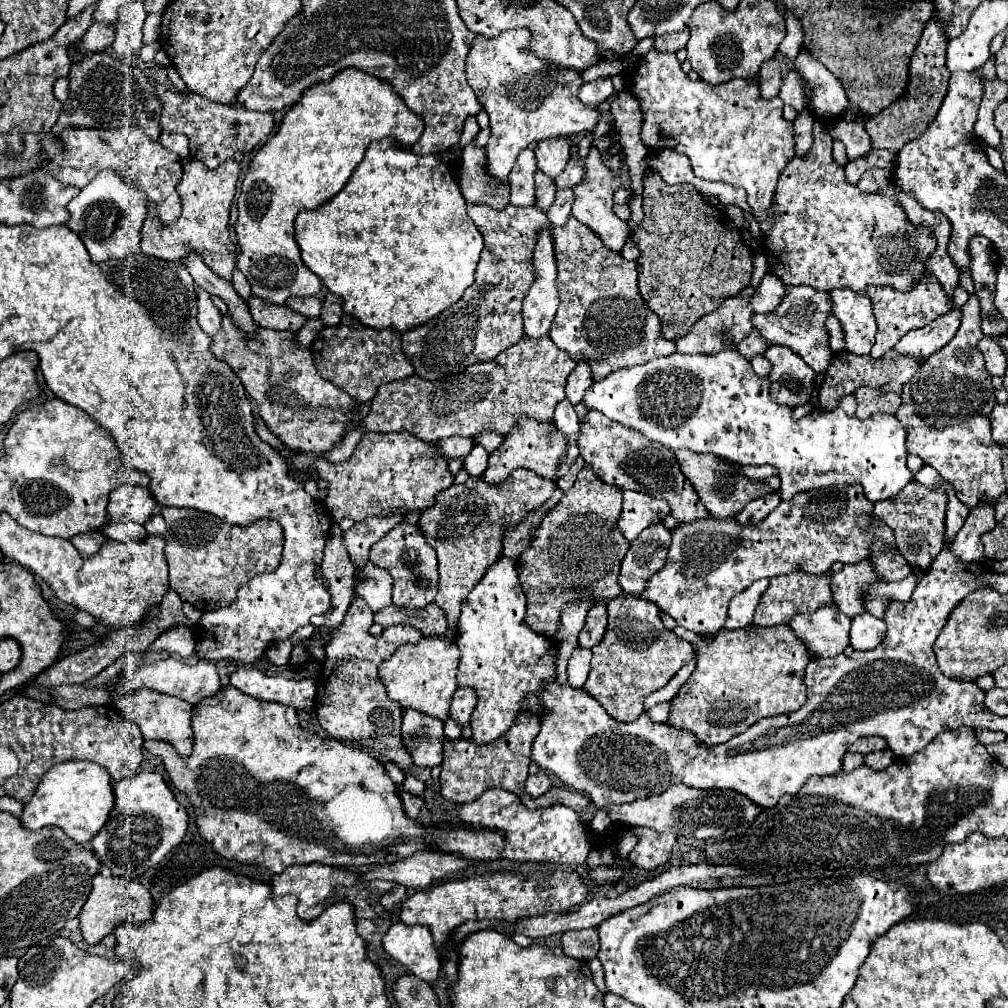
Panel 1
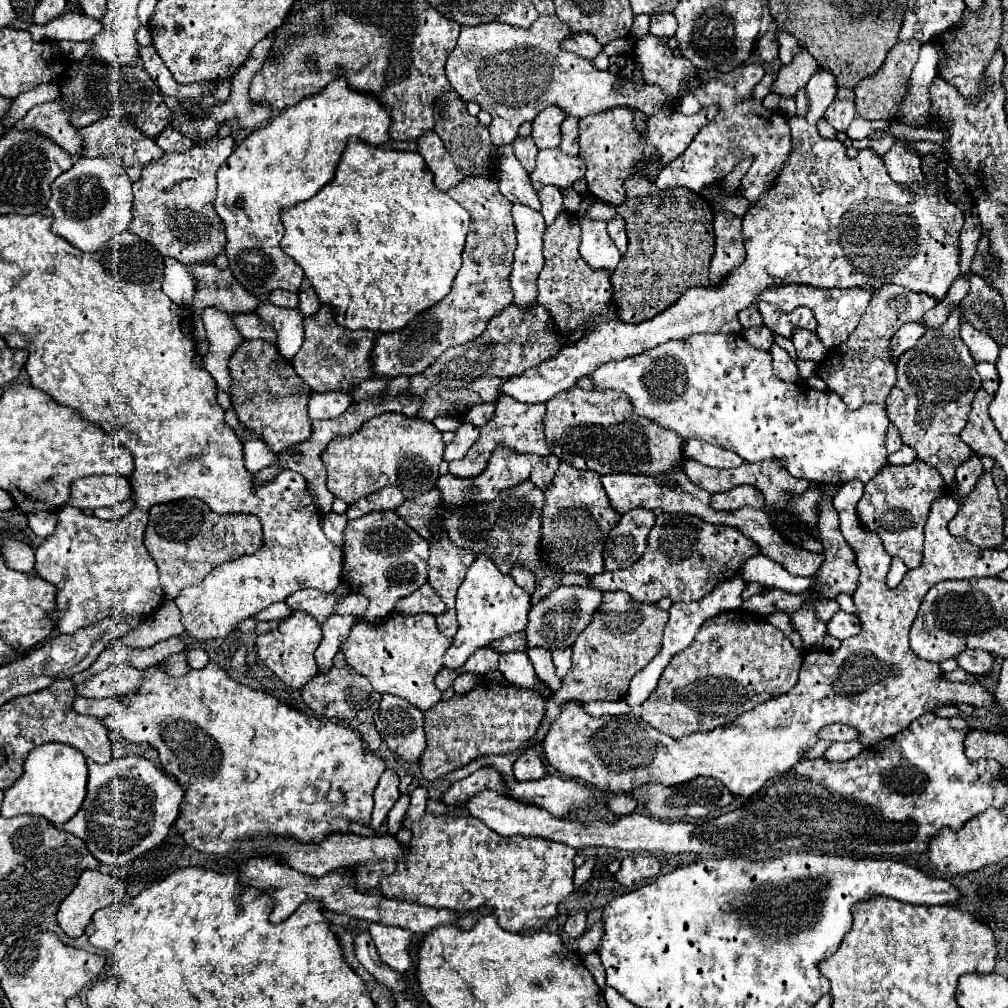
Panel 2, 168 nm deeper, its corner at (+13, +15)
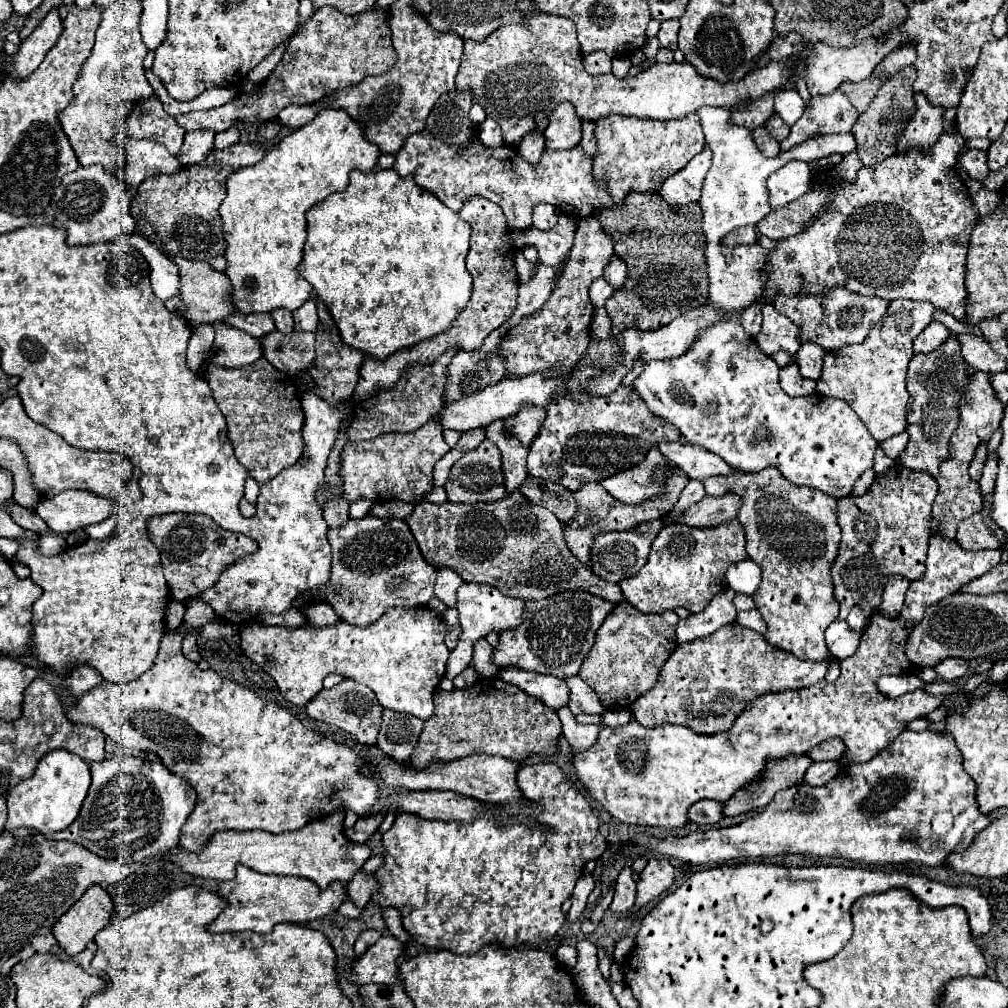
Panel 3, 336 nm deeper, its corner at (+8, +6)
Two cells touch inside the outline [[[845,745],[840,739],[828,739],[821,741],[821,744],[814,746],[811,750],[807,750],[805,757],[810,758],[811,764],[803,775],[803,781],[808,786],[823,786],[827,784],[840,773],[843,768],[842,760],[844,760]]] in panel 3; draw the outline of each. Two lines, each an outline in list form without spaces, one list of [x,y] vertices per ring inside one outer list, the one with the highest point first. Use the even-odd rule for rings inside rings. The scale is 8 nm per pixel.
[[[828,739],[821,741],[821,744],[807,750],[805,757],[810,758],[811,762],[819,763],[824,761],[842,762],[844,760],[845,745],[840,739]]]
[[[824,761],[813,763],[808,767],[806,773],[803,775],[803,781],[808,786],[823,786],[827,784],[840,773],[842,770],[842,762]]]

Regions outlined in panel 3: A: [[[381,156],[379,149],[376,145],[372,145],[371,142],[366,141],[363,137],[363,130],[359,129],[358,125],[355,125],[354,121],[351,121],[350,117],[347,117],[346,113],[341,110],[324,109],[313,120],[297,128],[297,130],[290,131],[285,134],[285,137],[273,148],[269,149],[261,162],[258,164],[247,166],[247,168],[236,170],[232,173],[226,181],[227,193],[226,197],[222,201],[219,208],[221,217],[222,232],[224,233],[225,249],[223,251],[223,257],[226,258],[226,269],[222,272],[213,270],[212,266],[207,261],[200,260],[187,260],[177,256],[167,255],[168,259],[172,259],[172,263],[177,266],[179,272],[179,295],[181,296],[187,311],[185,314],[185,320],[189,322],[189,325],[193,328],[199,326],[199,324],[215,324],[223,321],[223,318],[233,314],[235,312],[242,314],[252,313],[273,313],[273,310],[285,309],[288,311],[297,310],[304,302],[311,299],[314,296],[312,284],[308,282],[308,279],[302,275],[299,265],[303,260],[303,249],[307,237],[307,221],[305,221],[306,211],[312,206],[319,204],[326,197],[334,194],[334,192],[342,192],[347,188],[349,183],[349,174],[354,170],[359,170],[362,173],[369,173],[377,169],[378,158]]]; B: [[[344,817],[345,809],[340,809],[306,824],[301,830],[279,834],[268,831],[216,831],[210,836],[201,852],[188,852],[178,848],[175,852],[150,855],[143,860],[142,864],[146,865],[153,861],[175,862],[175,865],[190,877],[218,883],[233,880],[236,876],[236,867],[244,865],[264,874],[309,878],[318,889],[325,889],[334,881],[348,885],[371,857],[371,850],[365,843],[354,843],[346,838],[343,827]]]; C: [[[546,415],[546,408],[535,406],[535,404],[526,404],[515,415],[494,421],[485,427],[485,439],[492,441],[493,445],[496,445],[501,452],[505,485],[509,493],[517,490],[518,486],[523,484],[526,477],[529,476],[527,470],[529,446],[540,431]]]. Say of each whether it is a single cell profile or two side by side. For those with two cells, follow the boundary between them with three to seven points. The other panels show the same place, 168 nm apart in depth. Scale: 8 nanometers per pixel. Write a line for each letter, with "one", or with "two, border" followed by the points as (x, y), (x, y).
A: two, border (223, 271), (230, 285), (227, 300), (236, 311)
B: one
C: two, border (505, 419), (505, 427), (528, 447)

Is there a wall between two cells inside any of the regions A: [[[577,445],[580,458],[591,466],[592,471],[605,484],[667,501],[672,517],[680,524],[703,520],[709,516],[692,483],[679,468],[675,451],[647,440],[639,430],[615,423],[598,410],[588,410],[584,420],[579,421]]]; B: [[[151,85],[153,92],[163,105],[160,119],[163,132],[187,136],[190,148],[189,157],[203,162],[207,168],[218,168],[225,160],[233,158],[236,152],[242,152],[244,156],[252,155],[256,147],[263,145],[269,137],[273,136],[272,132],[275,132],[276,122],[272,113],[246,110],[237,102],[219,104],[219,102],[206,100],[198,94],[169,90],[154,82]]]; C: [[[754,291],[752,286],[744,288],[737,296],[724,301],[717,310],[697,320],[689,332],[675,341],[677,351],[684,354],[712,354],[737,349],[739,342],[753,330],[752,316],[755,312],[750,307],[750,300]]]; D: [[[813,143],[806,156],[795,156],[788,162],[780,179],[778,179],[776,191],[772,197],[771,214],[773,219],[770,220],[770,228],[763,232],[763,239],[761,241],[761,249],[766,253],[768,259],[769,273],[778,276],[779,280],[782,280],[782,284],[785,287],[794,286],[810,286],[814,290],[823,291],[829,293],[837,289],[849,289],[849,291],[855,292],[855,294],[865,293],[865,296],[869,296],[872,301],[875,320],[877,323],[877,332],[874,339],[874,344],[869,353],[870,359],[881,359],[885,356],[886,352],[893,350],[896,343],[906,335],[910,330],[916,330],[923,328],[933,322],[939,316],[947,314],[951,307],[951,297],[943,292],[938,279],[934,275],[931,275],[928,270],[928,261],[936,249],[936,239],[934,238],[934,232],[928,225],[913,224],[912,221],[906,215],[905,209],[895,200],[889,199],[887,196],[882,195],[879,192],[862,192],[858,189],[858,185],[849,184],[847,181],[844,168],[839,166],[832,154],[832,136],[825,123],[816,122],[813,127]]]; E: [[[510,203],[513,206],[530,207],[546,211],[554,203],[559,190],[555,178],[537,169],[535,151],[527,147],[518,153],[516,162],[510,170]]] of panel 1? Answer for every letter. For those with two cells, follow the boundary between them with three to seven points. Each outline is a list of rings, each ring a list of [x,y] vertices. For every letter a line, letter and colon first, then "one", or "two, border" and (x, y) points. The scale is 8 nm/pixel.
A: one
B: one
C: one
D: two, border (930, 274), (904, 292), (888, 285), (870, 286), (865, 292)
E: two, border (537, 169), (534, 173), (535, 204)

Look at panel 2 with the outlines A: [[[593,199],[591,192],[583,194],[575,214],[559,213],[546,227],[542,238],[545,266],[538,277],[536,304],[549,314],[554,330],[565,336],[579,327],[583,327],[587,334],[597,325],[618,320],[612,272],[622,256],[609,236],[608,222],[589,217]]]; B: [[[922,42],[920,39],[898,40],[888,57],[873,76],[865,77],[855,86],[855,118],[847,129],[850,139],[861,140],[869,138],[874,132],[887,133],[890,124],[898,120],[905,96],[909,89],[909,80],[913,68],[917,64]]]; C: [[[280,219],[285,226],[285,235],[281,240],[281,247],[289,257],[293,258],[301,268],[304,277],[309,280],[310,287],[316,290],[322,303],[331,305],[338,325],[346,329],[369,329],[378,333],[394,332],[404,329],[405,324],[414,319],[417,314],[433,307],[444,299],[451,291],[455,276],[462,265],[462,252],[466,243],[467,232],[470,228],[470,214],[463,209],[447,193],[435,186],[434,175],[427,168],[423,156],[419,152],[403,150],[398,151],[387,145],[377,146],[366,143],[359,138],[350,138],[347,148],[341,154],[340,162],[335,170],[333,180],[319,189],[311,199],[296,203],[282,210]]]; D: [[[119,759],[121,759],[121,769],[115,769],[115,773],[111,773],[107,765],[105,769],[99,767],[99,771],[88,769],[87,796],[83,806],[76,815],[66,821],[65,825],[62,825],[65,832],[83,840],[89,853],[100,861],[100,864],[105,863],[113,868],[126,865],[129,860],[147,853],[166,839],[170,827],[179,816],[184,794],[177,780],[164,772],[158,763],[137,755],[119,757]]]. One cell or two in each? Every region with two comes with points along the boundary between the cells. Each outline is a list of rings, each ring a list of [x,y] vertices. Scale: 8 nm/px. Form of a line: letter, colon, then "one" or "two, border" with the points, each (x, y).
A: two, border (574, 214), (581, 229), (578, 253), (592, 268), (604, 268), (611, 272)
B: two, border (855, 117), (869, 121), (884, 120), (890, 123)
C: one
D: one

